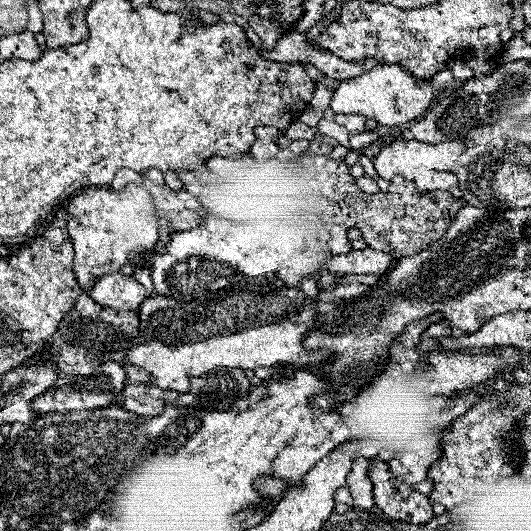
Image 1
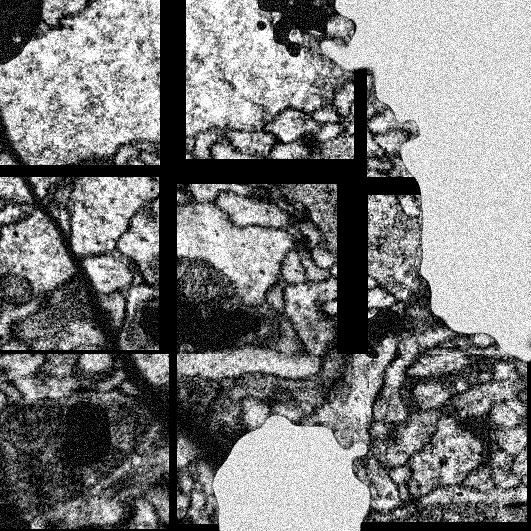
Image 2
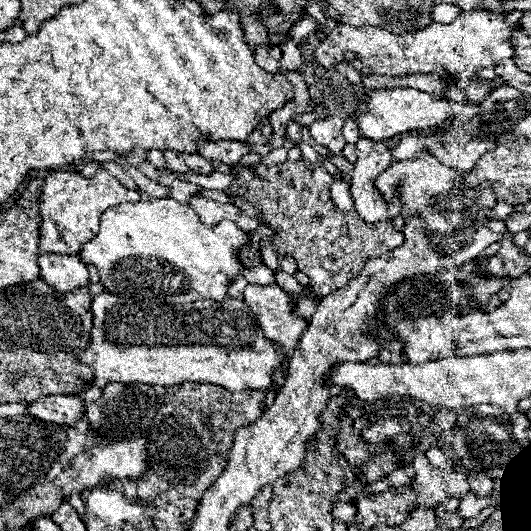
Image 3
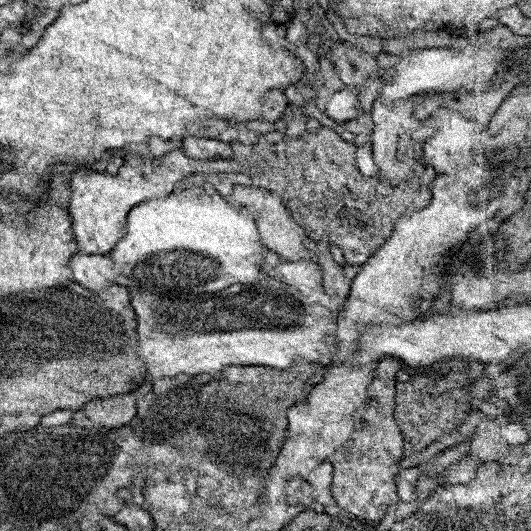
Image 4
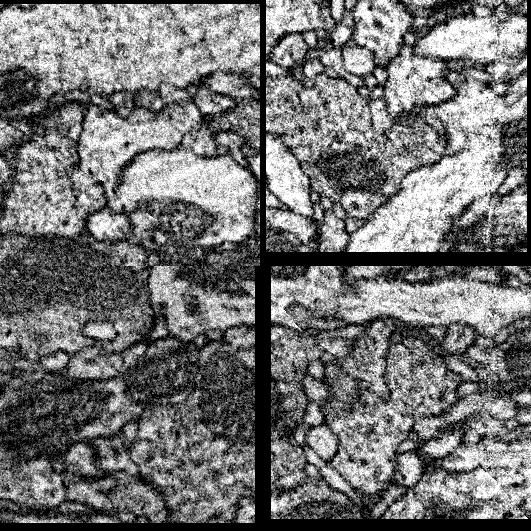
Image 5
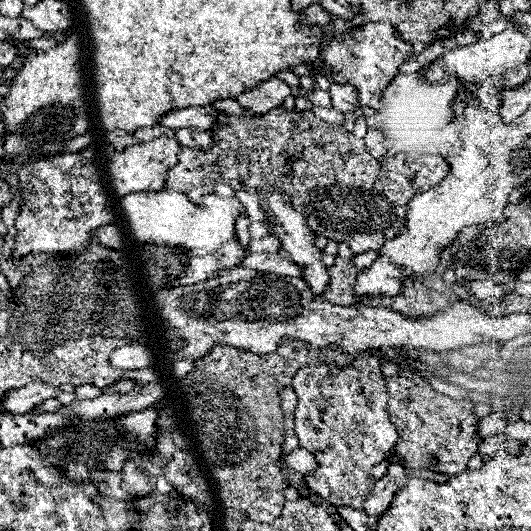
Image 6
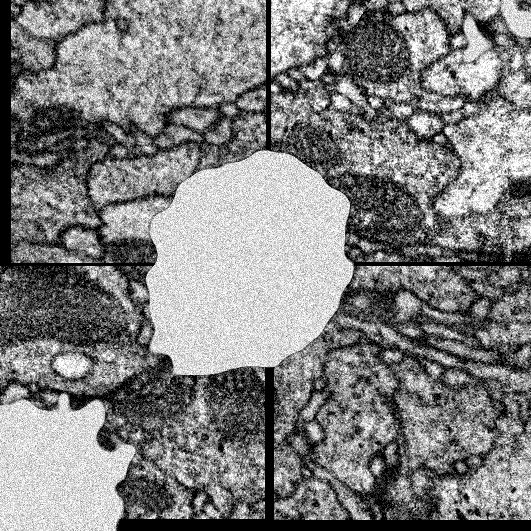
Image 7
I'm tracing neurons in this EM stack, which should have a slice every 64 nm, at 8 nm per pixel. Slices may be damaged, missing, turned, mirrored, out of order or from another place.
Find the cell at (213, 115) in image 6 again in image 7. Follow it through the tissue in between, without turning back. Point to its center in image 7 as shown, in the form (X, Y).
(200, 120)

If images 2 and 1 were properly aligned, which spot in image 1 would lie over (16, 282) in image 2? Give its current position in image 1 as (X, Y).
(2, 321)

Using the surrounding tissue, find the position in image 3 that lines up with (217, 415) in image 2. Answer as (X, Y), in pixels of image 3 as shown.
(170, 418)

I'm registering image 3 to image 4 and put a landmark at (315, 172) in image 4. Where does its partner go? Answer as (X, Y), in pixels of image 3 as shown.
(291, 199)

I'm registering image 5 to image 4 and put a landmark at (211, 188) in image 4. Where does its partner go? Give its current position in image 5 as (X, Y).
(220, 143)

